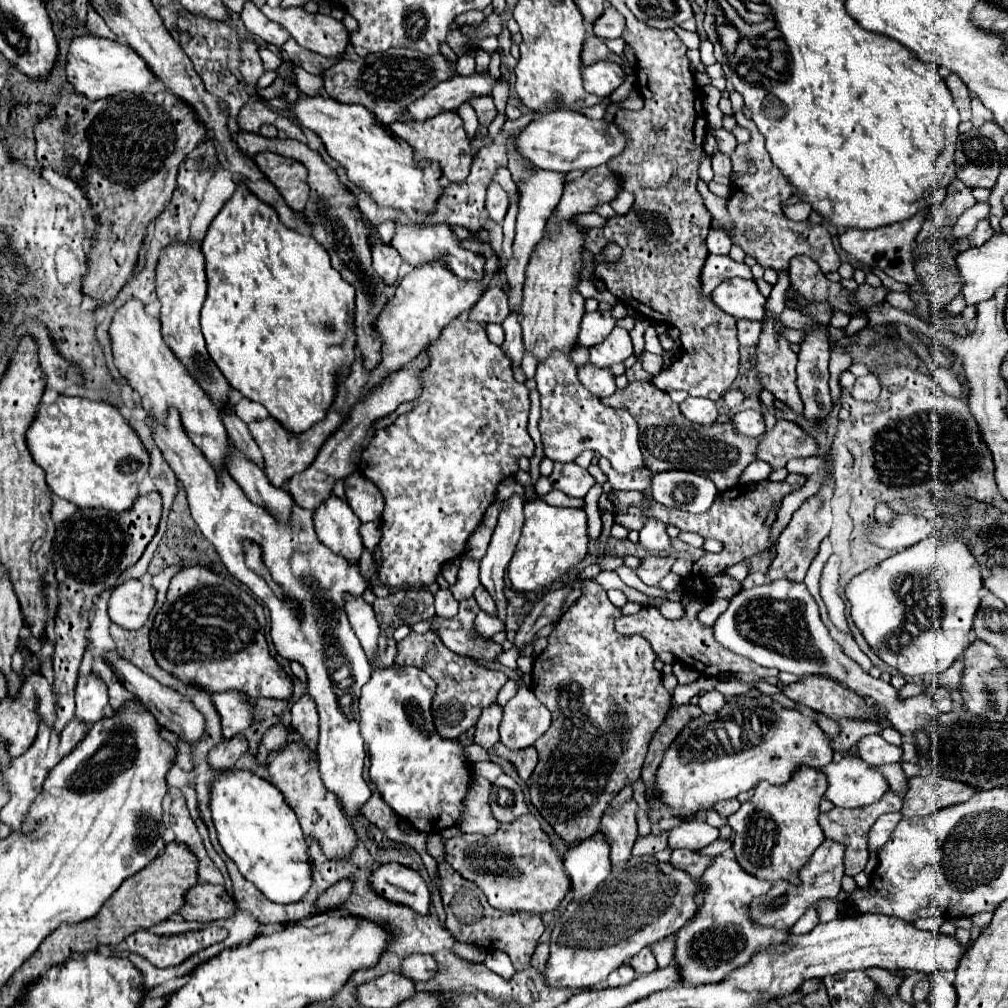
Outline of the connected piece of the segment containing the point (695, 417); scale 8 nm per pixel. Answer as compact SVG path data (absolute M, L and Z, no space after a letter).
M687 397L681 403L681 413L701 425L711 425L717 419L717 407L713 401L703 399L703 397Z

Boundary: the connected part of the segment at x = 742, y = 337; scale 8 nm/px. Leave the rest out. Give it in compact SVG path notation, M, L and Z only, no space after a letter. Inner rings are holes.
M737 321L737 339L741 347L757 345L759 323L757 321Z

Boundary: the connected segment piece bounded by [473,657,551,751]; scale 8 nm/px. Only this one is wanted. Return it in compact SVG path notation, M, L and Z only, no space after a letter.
M473 657L473 661L481 663L481 667L502 671L518 683L517 695L507 703L503 711L503 721L499 727L501 743L511 751L521 751L535 745L535 741L549 729L551 713L545 709L543 703L537 701L533 691L521 683L521 676L514 670L500 663L487 663L477 657Z

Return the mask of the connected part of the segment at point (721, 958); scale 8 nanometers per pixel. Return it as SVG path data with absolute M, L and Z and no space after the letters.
M723 855L713 857L713 863L703 873L705 887L705 905L701 913L689 921L685 927L681 927L677 935L677 951L675 959L681 967L681 983L689 987L697 987L701 983L717 983L725 975L729 975L733 969L749 963L751 955L759 951L761 947L769 947L775 943L783 943L787 931L775 931L775 929L761 929L753 925L745 913L745 907L753 897L759 897L767 892L772 884L763 879L757 879L737 867L735 859L727 859Z

